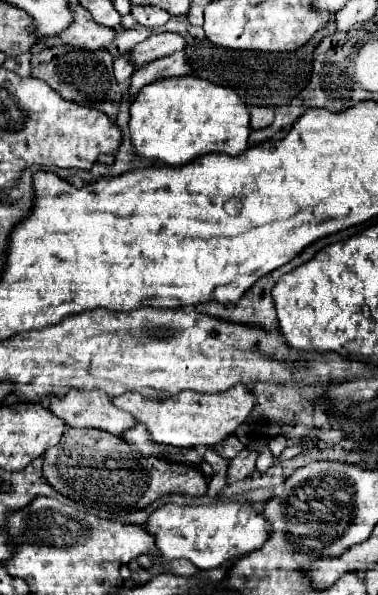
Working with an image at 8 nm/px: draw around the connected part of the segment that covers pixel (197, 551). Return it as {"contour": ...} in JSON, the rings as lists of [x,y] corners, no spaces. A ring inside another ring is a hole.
{"contour":[[[210,503],[210,505],[174,505],[156,509],[148,523],[148,531],[156,535],[156,547],[162,559],[188,559],[198,569],[216,569],[224,561],[240,559],[260,549],[270,537],[270,523],[250,503]]]}

